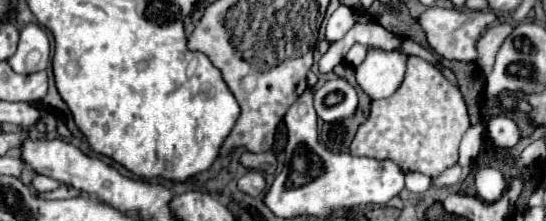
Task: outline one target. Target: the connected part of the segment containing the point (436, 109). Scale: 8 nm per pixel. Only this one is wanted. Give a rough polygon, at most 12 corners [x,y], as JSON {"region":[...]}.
{"region":[[407,57],[371,103],[351,155],[429,177],[457,165],[469,129],[455,83]]}

